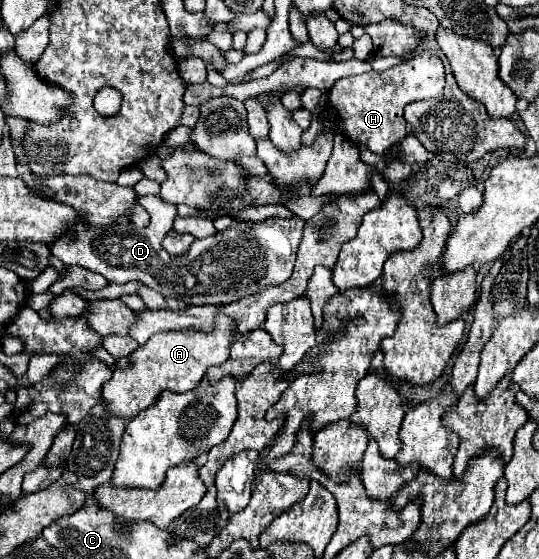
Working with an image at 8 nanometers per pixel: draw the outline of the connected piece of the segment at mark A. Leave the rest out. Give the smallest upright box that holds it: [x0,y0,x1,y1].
[102,316,232,422]

